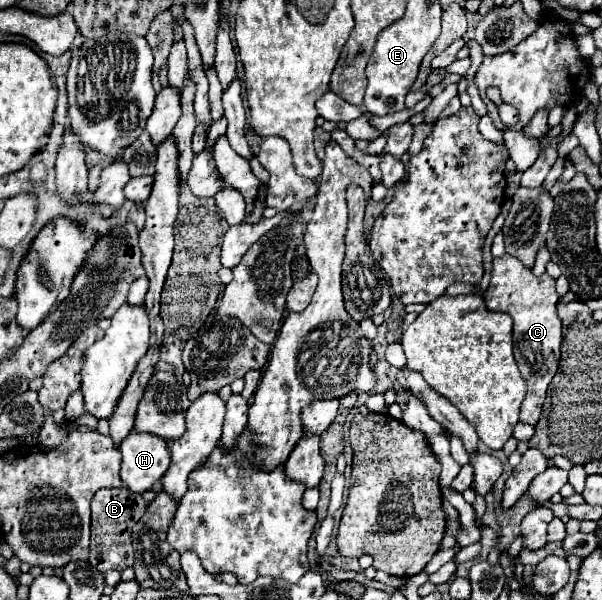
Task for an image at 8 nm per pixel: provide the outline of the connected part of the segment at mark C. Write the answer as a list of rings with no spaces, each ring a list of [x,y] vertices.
[[[504,254],[494,260],[492,280],[490,280],[488,290],[482,296],[488,310],[506,312],[514,320],[514,358],[528,386],[526,398],[520,408],[520,420],[536,426],[544,398],[546,398],[548,384],[554,378],[558,370],[558,360],[560,360],[562,322],[556,314],[558,294],[554,288],[554,280],[548,274],[542,274],[540,278],[534,276],[528,268],[522,266],[518,258]]]

